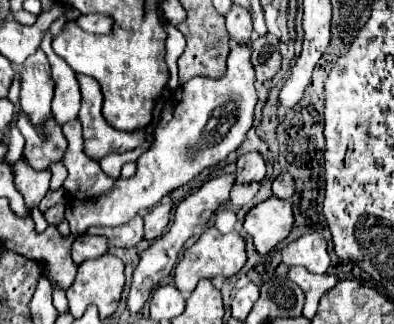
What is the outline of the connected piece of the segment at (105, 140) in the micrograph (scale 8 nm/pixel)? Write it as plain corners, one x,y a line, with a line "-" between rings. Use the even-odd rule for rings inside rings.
76,74
82,92
82,108
80,108
80,122
84,132
84,150
88,156
100,160
112,152
128,152
146,142
146,130
136,132
120,132
106,124
102,118
102,92
98,82
90,76

